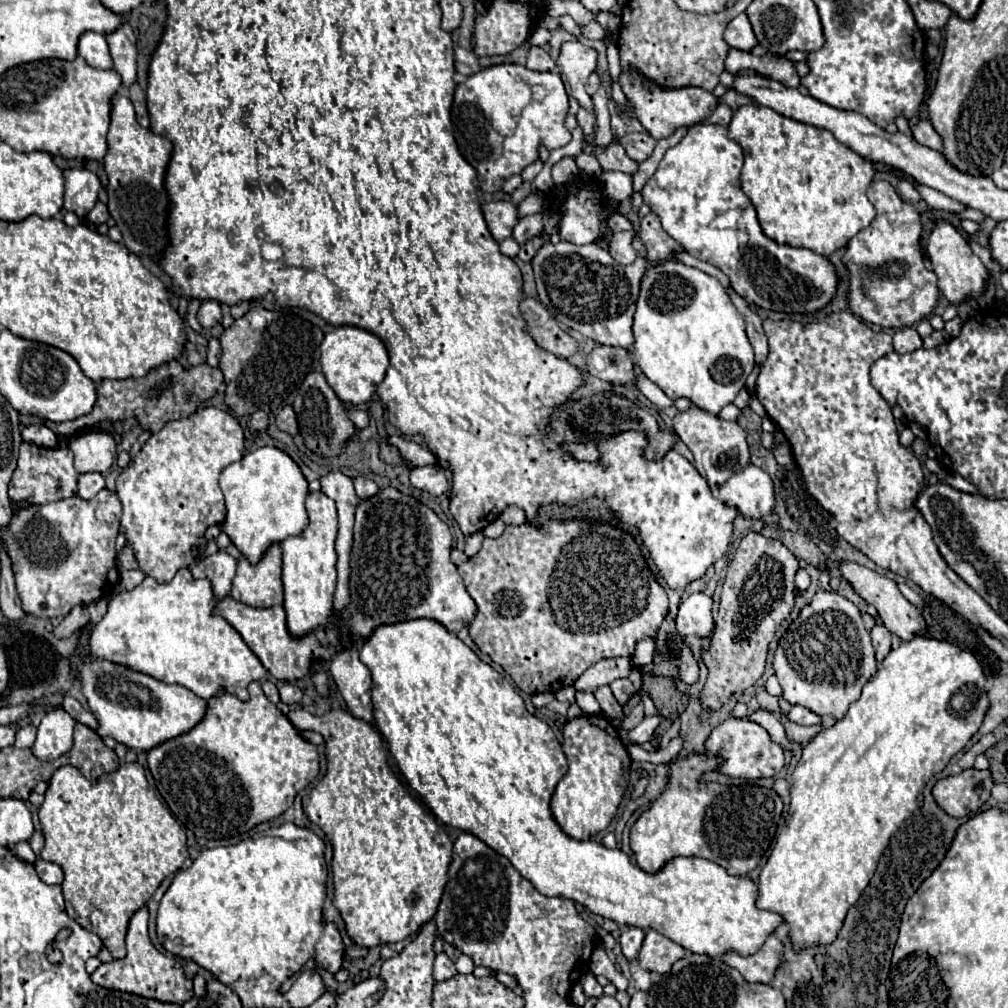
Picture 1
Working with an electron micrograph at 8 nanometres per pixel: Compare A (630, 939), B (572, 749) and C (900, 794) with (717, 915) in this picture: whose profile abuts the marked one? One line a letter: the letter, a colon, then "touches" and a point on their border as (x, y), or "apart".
A: touches (637, 927)
B: touches (551, 798)
C: touches (766, 909)

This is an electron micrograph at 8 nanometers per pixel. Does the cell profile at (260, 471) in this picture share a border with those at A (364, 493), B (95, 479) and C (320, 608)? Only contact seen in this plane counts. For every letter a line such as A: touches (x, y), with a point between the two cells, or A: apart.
A: apart
B: apart
C: touches (305, 526)

